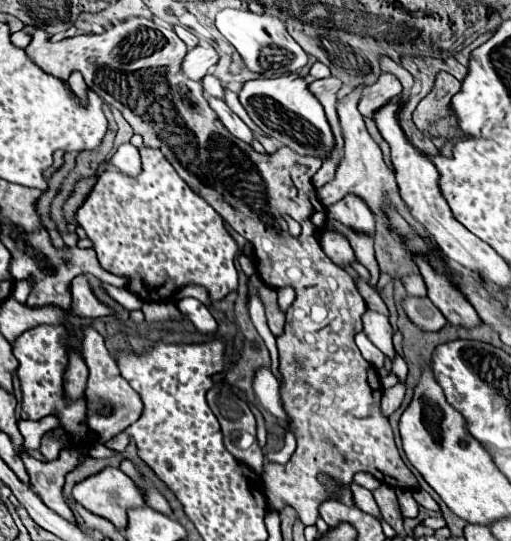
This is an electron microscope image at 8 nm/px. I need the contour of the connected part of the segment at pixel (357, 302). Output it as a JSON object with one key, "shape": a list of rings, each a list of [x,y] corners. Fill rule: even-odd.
{"shape":[[[134,17],[118,25],[112,25],[100,35],[96,33],[74,35],[60,41],[50,41],[46,31],[44,29],[40,31],[34,25],[30,25],[28,31],[32,35],[32,43],[26,47],[26,51],[30,51],[30,57],[34,59],[34,63],[38,63],[44,71],[50,71],[50,75],[58,75],[60,79],[68,79],[68,75],[74,69],[78,69],[84,75],[86,85],[92,91],[96,91],[110,107],[118,109],[124,115],[124,119],[132,125],[134,133],[140,133],[144,137],[144,145],[150,149],[160,149],[166,155],[166,159],[176,167],[178,175],[200,197],[204,197],[206,203],[210,203],[232,229],[236,229],[242,237],[246,237],[254,245],[256,267],[262,281],[274,289],[292,287],[296,291],[296,299],[285,313],[284,333],[277,337],[276,345],[279,354],[279,371],[282,375],[280,397],[282,397],[284,411],[288,415],[288,429],[296,435],[298,447],[286,465],[264,467],[266,499],[272,505],[272,509],[278,511],[284,505],[290,505],[298,511],[304,525],[316,523],[318,505],[330,497],[330,493],[318,483],[316,479],[318,473],[328,473],[336,481],[350,485],[354,473],[368,471],[376,475],[378,481],[390,487],[416,489],[418,479],[400,457],[388,419],[380,411],[380,399],[382,399],[380,375],[362,357],[360,349],[354,343],[356,331],[362,331],[362,315],[366,311],[366,303],[358,293],[352,277],[342,267],[326,259],[326,253],[322,251],[316,239],[318,227],[310,221],[312,215],[316,213],[314,211],[316,205],[312,203],[310,195],[314,195],[314,201],[318,201],[318,193],[312,183],[312,177],[322,167],[322,161],[300,157],[288,147],[280,147],[272,155],[266,155],[266,153],[262,155],[254,151],[252,145],[242,143],[240,139],[230,135],[230,131],[226,131],[226,127],[220,123],[220,119],[214,115],[214,111],[208,107],[206,99],[202,97],[200,83],[190,81],[184,73],[180,73],[182,71],[180,63],[188,51],[186,43],[170,27],[156,25],[152,19]],[[284,215],[300,223],[302,233],[298,237],[290,235],[286,225],[280,225],[280,219]],[[316,307],[324,309],[326,317],[322,321],[312,319],[312,309]],[[296,397],[304,397],[306,405],[294,405]]]}

